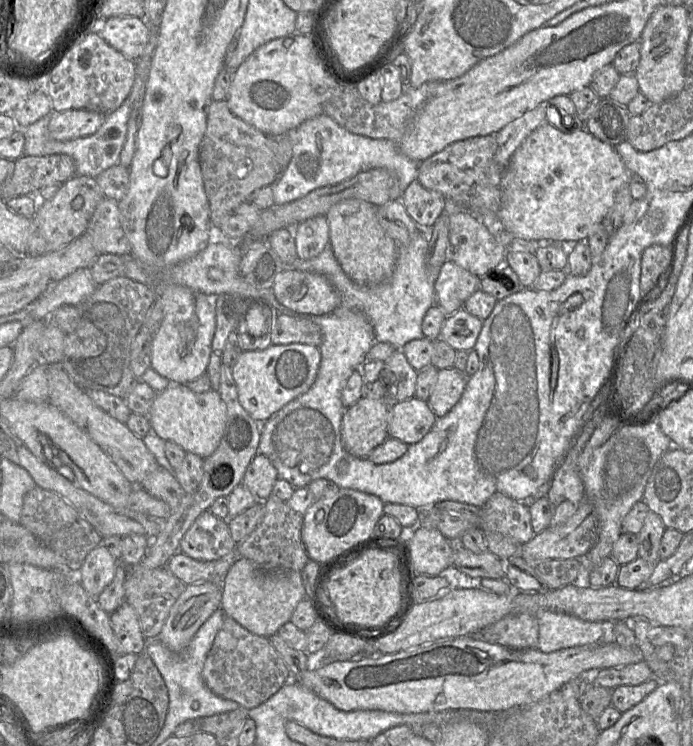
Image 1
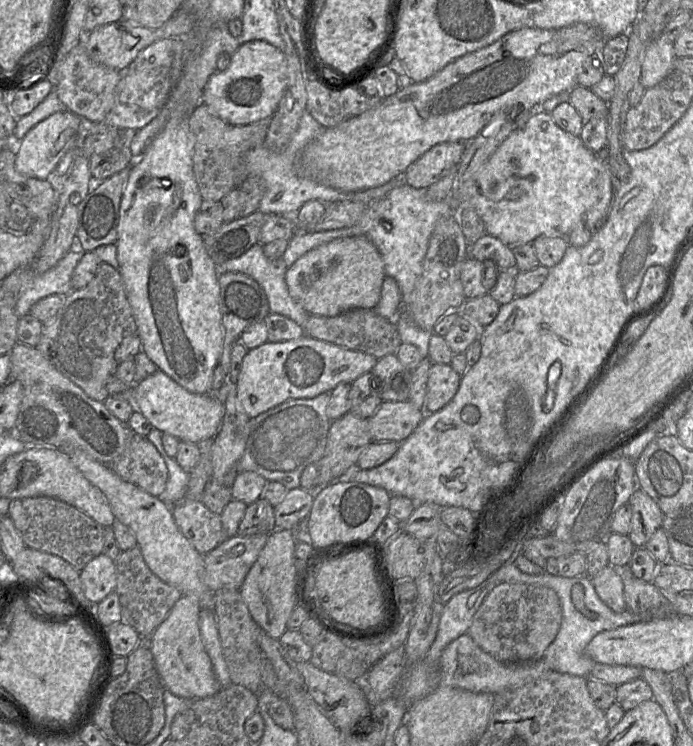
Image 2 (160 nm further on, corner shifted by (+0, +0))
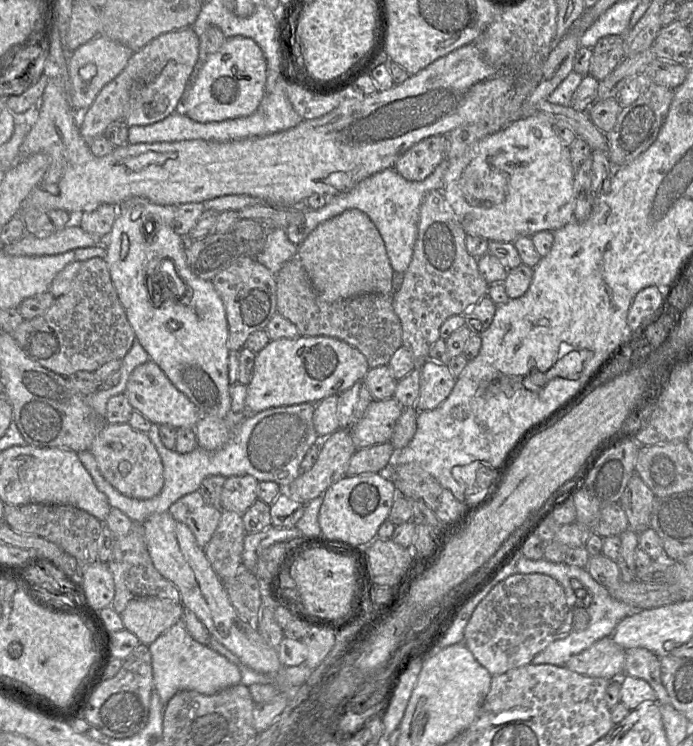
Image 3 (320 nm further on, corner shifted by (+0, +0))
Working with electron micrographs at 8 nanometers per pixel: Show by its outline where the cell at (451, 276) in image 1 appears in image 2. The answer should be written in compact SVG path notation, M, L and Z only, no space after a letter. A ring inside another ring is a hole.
M467 258L461 266L460 280L466 299L489 294L495 285L499 269L490 261Z

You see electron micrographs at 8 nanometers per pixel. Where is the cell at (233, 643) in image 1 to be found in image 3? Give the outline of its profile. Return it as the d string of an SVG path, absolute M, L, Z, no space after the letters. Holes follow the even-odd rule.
M222 510L217 528L203 548L221 580L233 578L240 570L245 570L241 562L245 536L242 516L233 511Z

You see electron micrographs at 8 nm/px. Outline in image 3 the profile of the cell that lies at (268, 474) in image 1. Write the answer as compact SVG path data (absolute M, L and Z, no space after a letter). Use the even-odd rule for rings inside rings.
M251 475L226 478L221 491L221 509L242 516L258 499L258 484L259 481Z

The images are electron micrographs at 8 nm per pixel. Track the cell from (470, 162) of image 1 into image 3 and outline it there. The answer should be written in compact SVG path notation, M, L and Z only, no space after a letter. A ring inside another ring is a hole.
M446 135L425 138L409 148L393 168L406 180L423 181L446 157L447 144Z

